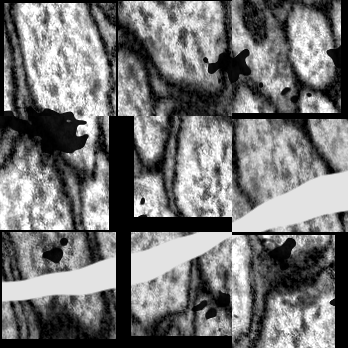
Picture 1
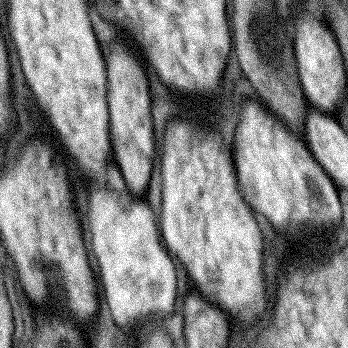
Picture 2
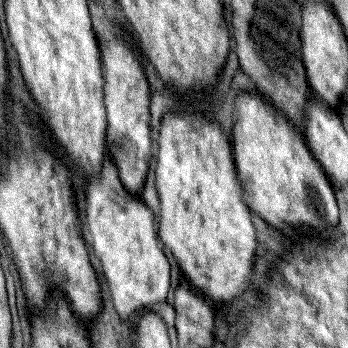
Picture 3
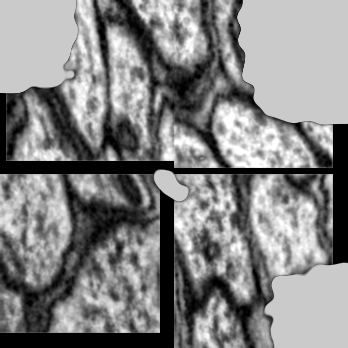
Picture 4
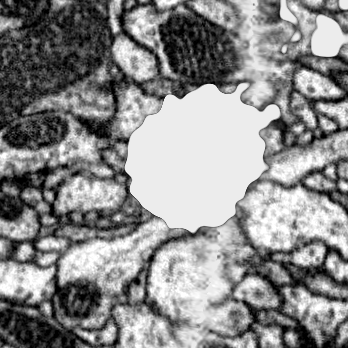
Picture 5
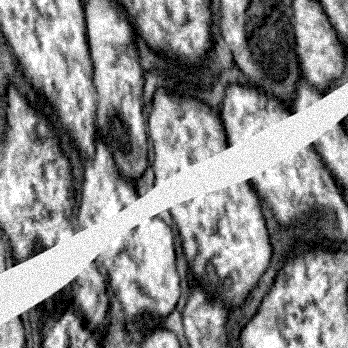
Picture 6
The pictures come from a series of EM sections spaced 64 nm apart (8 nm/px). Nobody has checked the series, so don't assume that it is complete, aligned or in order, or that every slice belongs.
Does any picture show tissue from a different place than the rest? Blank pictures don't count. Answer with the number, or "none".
5

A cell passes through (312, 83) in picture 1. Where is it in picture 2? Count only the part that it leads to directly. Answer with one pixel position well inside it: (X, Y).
(319, 61)

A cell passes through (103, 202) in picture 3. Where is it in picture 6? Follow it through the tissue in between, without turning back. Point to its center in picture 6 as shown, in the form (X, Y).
(138, 253)

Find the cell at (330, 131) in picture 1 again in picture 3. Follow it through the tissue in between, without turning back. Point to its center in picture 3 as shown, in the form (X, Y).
(332, 146)

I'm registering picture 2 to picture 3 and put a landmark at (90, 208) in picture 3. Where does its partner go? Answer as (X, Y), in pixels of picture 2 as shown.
(90, 207)

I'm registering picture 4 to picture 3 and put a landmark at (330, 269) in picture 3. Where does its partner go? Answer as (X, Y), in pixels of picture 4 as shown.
(144, 252)

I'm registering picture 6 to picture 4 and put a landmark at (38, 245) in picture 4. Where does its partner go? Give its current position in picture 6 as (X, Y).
(233, 263)

